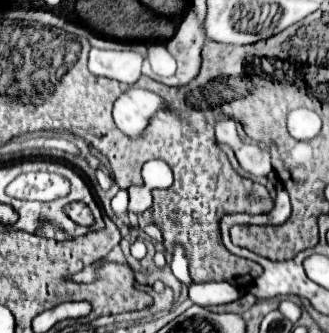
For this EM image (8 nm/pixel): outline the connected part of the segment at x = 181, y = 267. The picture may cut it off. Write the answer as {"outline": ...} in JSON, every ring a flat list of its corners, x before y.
{"outline":[[176,244,174,250,172,250,170,268,172,268,174,276,176,276,182,284,192,284,189,274,188,259,186,258,184,247,181,244]]}

